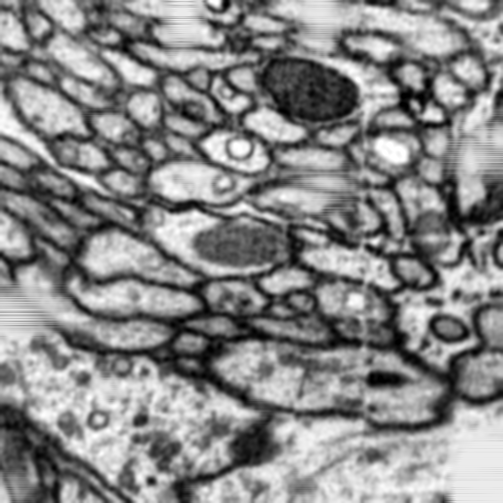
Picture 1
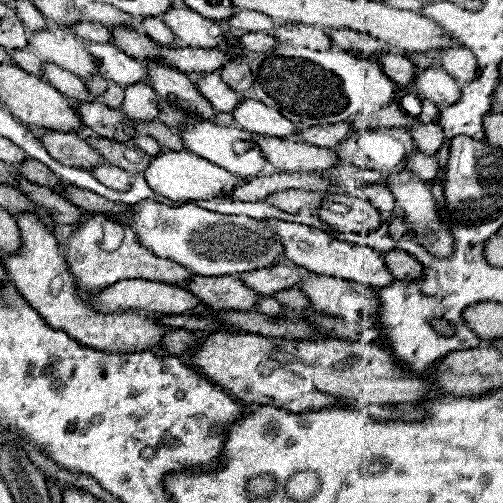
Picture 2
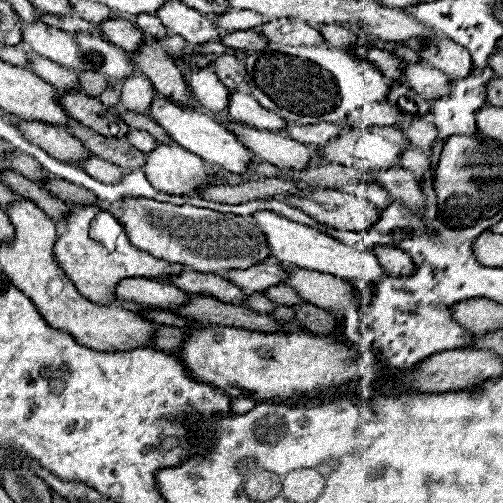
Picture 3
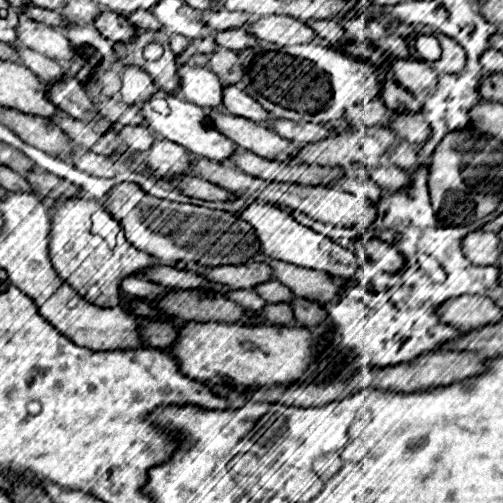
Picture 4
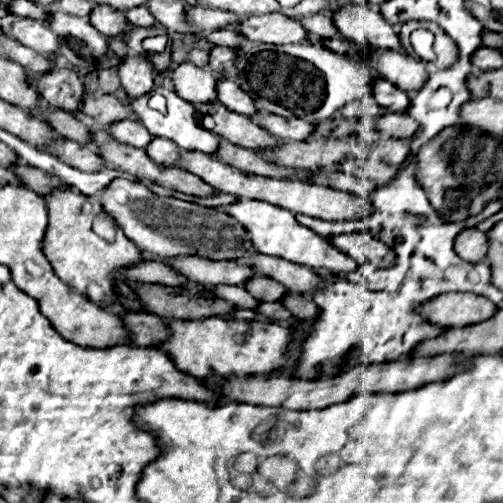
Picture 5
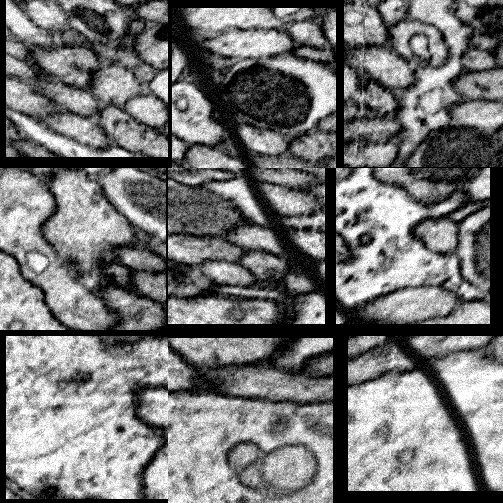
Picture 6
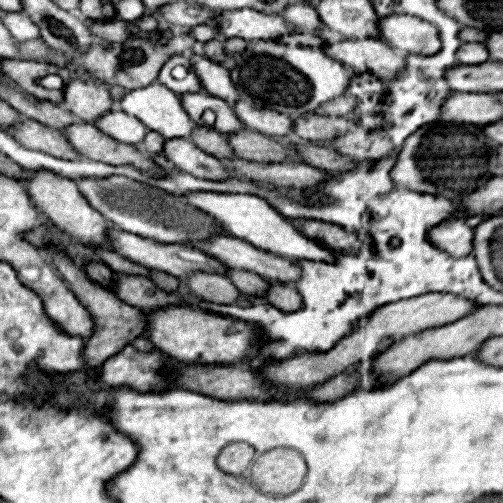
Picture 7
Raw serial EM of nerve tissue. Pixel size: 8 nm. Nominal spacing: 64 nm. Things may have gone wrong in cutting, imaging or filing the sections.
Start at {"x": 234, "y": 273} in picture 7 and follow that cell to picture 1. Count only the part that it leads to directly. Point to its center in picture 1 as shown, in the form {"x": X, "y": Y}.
{"x": 303, "y": 302}

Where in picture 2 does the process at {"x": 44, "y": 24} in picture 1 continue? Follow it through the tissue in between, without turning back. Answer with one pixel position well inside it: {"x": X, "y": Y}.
{"x": 25, "y": 8}

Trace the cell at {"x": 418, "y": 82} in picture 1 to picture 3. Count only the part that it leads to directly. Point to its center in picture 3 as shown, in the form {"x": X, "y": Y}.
{"x": 389, "y": 65}

